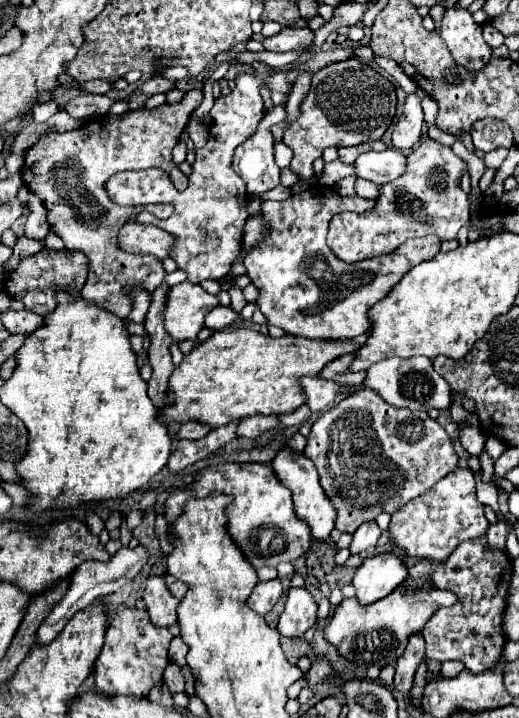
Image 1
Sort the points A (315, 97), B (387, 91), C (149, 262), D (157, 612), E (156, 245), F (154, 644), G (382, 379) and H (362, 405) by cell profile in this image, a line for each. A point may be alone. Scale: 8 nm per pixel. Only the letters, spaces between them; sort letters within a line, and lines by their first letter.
A B
C
D
E
F
G
H

